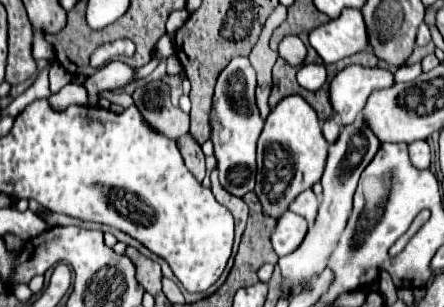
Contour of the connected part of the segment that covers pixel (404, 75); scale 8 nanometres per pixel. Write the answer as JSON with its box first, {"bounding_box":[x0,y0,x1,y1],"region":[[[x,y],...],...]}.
{"bounding_box":[394,63,422,83],"region":[[[416,63],[416,65],[406,65],[399,68],[394,72],[394,79],[396,83],[412,82],[421,74],[422,69],[420,69],[420,63]]]}

